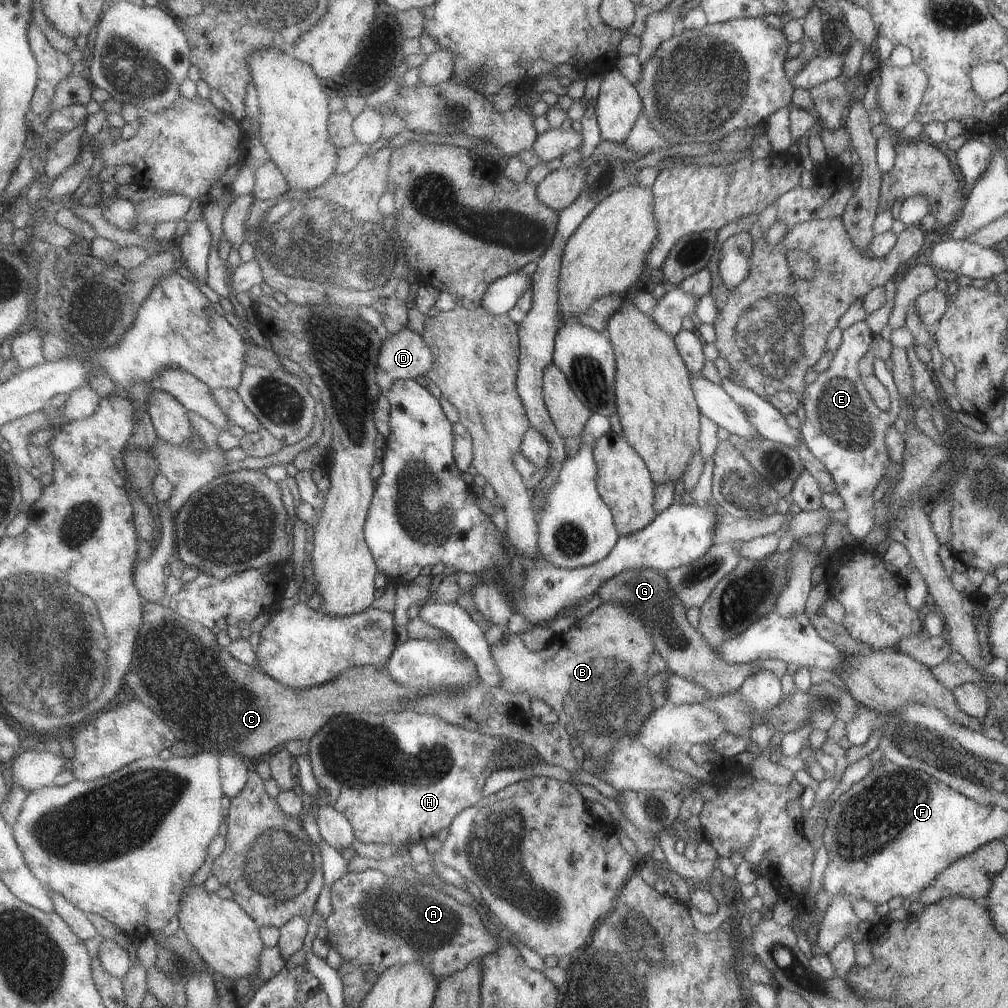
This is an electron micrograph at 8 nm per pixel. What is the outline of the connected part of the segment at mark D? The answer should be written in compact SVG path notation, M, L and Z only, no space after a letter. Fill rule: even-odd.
M405 326L393 334L384 334L375 361L374 379L381 392L393 380L419 379L433 366L432 354L421 336Z

